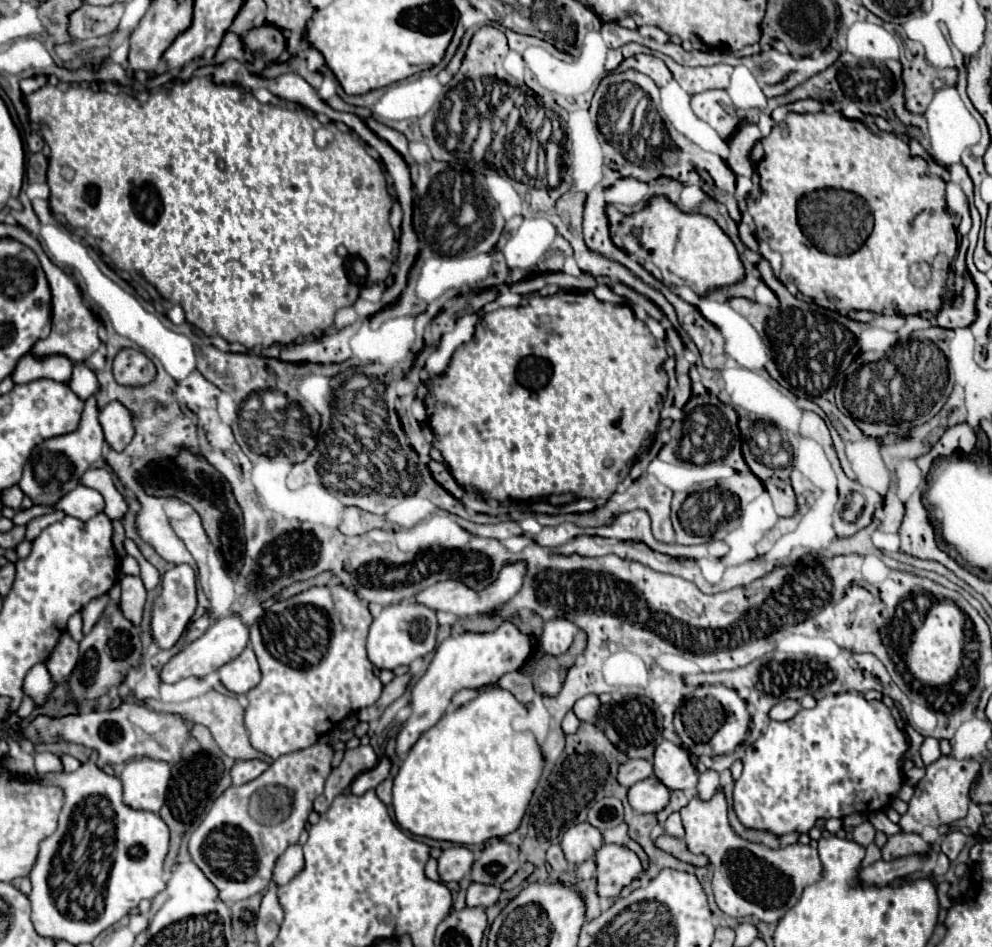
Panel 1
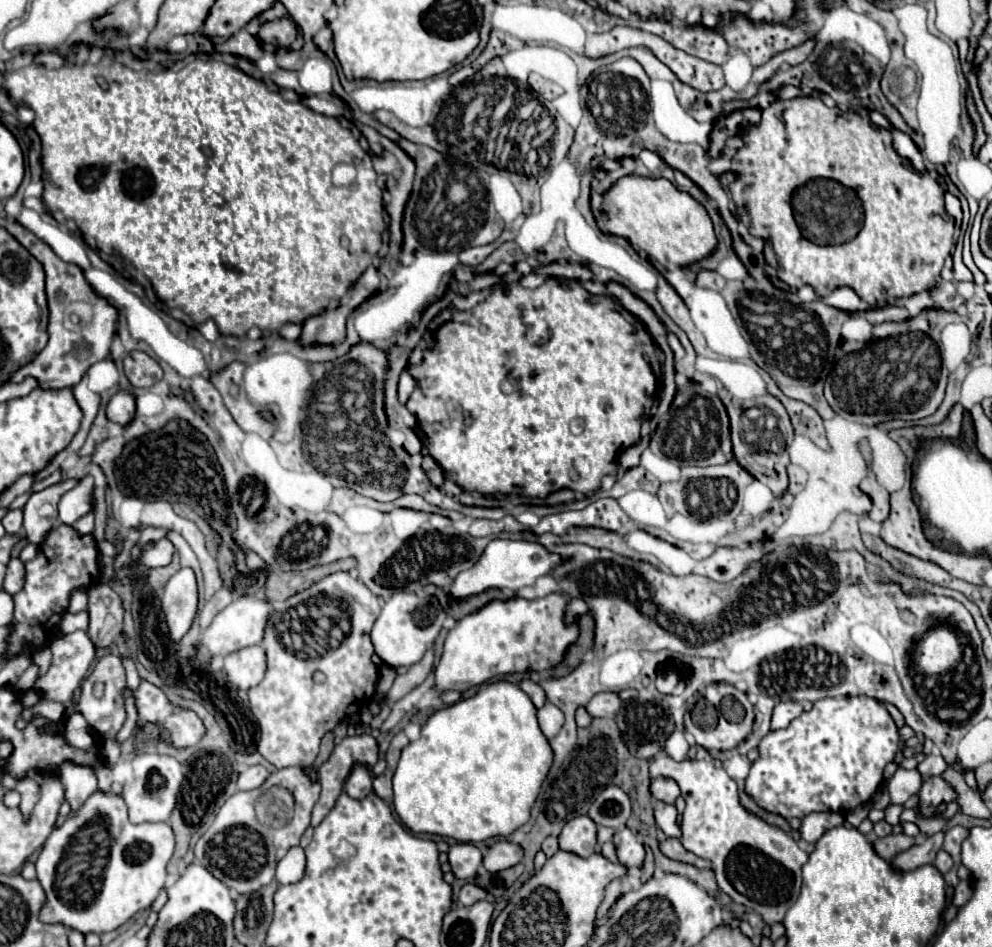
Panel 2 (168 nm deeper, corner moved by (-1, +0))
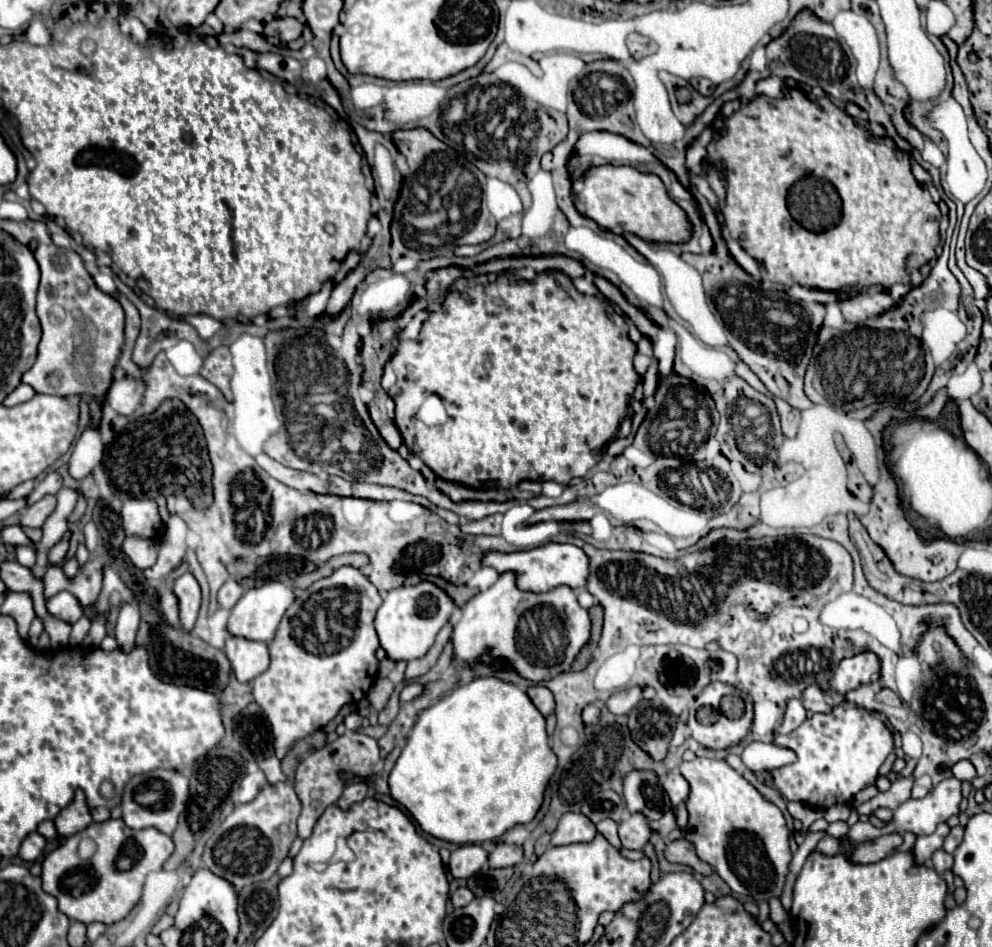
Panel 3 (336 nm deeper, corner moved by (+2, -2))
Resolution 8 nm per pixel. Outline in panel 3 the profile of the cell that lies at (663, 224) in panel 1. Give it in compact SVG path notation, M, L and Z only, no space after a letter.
M602 165L590 169L584 177L584 189L580 199L586 205L586 213L600 229L624 229L652 243L686 243L692 237L692 223L682 207L678 207L666 193L658 175L640 173L634 167Z

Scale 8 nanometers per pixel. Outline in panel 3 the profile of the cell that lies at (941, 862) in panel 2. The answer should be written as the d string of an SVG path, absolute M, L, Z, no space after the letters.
M938 849L934 855L932 855L932 865L934 865L934 869L942 875L944 871L948 871L948 869L952 869L952 855L948 855L946 851L942 851L942 849Z

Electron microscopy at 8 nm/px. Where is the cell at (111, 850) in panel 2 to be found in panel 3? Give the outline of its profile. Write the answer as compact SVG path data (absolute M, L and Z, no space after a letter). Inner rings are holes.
M110 817L104 823L96 823L96 821L90 823L86 829L74 833L62 845L58 845L54 851L50 851L42 861L40 879L42 879L44 891L48 891L50 895L54 895L58 899L60 911L64 915L68 915L70 921L80 921L84 925L100 921L104 925L112 925L116 921L122 921L134 909L134 905L142 897L142 887L144 887L146 875L152 873L152 871L160 871L164 861L172 855L172 851L174 851L174 843L172 843L170 835L164 835L162 831L156 831L154 827L134 831L134 829L126 827L122 819L112 819ZM84 837L90 837L96 843L96 853L88 861L78 855L78 843Z

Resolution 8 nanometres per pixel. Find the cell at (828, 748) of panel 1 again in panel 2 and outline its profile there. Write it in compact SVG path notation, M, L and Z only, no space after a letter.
M845 697L845 699L819 699L811 711L803 713L801 717L797 717L787 729L781 729L781 731L771 731L767 737L763 737L761 745L759 745L759 759L753 763L751 767L751 773L747 777L747 783L745 783L745 791L749 795L753 795L757 799L757 803L767 809L767 811L773 811L773 813L779 813L783 817L807 817L809 813L813 811L833 811L833 813L849 813L853 807L857 805L863 805L867 801L871 801L873 793L879 789L881 781L883 781L883 769L887 763L891 763L895 759L895 753L897 753L897 727L891 719L891 715L887 713L885 705L877 699L871 699L871 697Z

